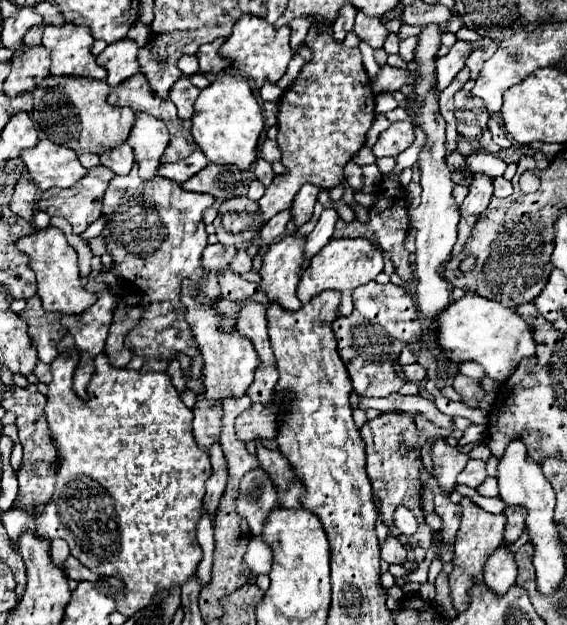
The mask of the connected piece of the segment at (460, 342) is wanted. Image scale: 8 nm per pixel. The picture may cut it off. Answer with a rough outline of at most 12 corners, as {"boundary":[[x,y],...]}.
{"boundary":[[466,293],[438,315],[440,349],[500,385],[536,351],[514,309]]}

